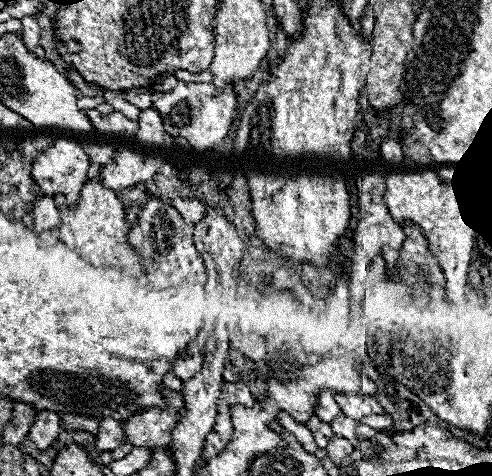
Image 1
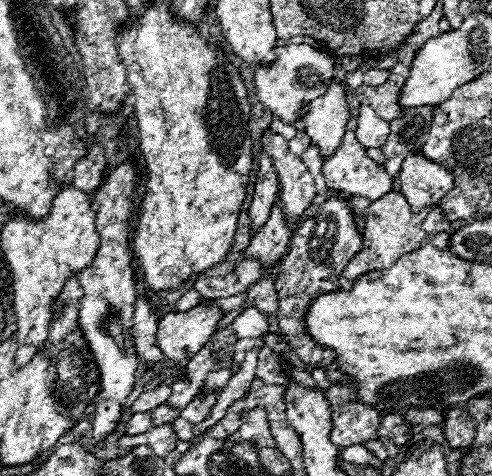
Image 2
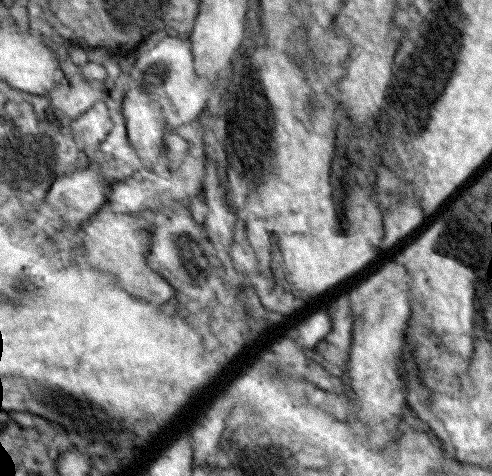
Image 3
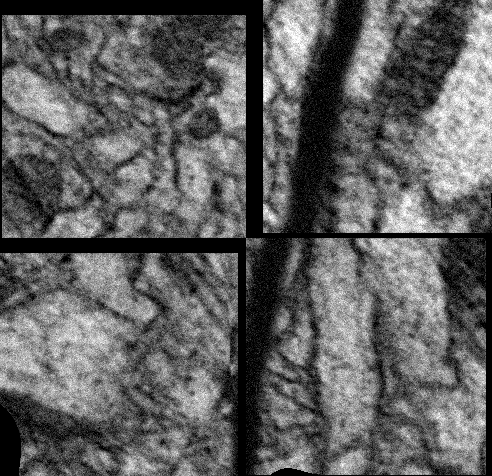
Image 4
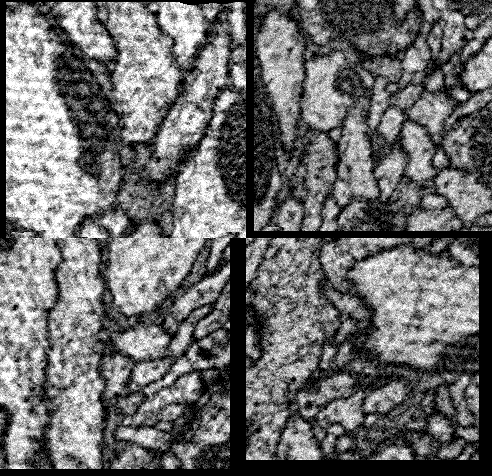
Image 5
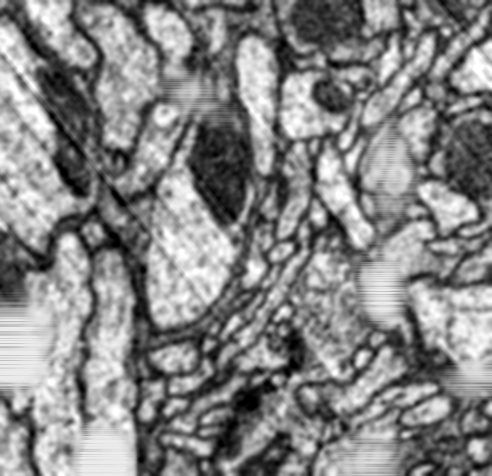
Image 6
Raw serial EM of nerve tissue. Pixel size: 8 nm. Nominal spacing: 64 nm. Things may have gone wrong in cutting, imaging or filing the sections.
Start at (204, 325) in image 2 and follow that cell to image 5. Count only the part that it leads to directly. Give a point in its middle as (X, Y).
(140, 343)

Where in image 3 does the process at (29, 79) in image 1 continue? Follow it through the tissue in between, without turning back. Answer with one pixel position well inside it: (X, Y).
(16, 57)

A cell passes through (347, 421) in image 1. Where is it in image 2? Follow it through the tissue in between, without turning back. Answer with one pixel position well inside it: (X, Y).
(165, 414)

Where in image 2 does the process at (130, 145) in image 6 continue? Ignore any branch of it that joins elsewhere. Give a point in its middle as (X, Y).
(100, 12)

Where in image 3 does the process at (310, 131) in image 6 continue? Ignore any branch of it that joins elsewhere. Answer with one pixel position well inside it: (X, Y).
(167, 72)

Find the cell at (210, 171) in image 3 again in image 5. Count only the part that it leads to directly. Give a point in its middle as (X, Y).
(288, 218)

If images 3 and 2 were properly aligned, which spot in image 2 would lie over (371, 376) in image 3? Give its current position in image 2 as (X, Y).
(114, 391)

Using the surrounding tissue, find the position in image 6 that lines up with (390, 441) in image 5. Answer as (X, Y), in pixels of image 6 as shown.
(422, 458)

